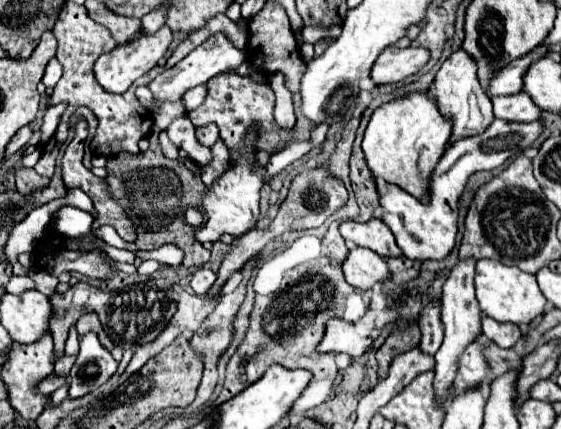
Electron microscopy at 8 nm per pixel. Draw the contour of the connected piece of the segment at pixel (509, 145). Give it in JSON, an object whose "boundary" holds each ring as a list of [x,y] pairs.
{"boundary":[[[493,120],[493,124],[485,130],[485,134],[477,134],[471,138],[463,138],[453,146],[447,146],[445,154],[441,156],[437,170],[433,172],[431,182],[431,204],[421,204],[417,198],[401,190],[393,184],[383,184],[379,200],[385,210],[383,222],[395,234],[395,240],[403,254],[411,260],[441,260],[447,258],[455,246],[457,230],[459,230],[459,196],[473,172],[479,170],[493,170],[499,168],[505,160],[519,156],[525,148],[529,148],[539,136],[543,134],[543,124],[535,122],[505,122]]]}

